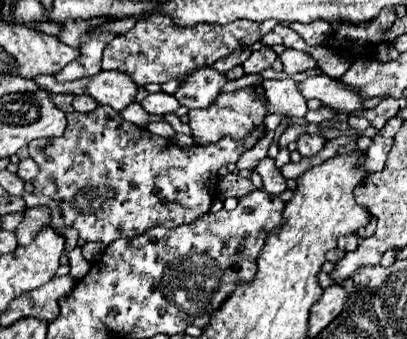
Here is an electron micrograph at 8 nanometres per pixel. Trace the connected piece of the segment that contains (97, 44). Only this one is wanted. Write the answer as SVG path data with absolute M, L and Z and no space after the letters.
M107 18L85 20L79 24L69 20L69 24L63 26L63 32L59 34L59 38L69 46L81 48L81 56L55 74L55 78L59 82L79 80L83 76L93 76L93 74L101 72L101 54L103 54L103 48L113 38L113 34L103 34L103 32L99 34L99 32L95 32L95 26L103 24L105 20Z

